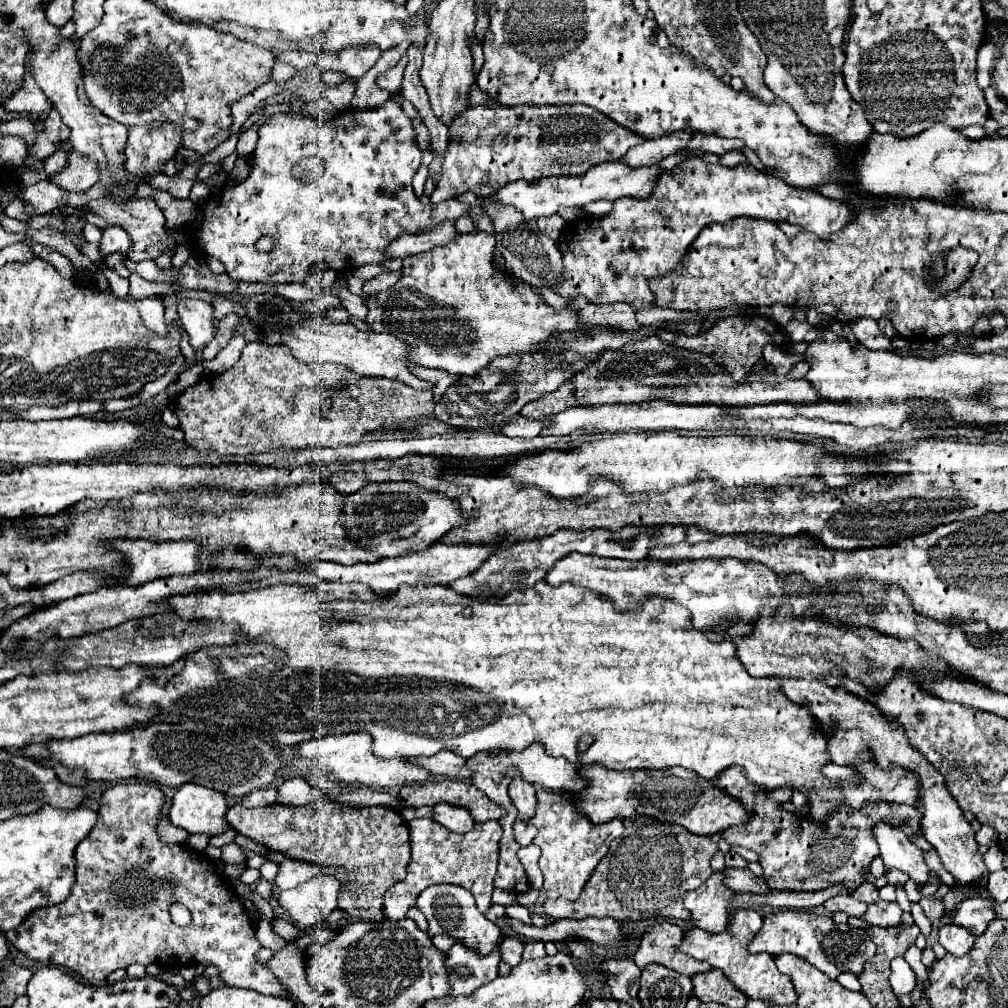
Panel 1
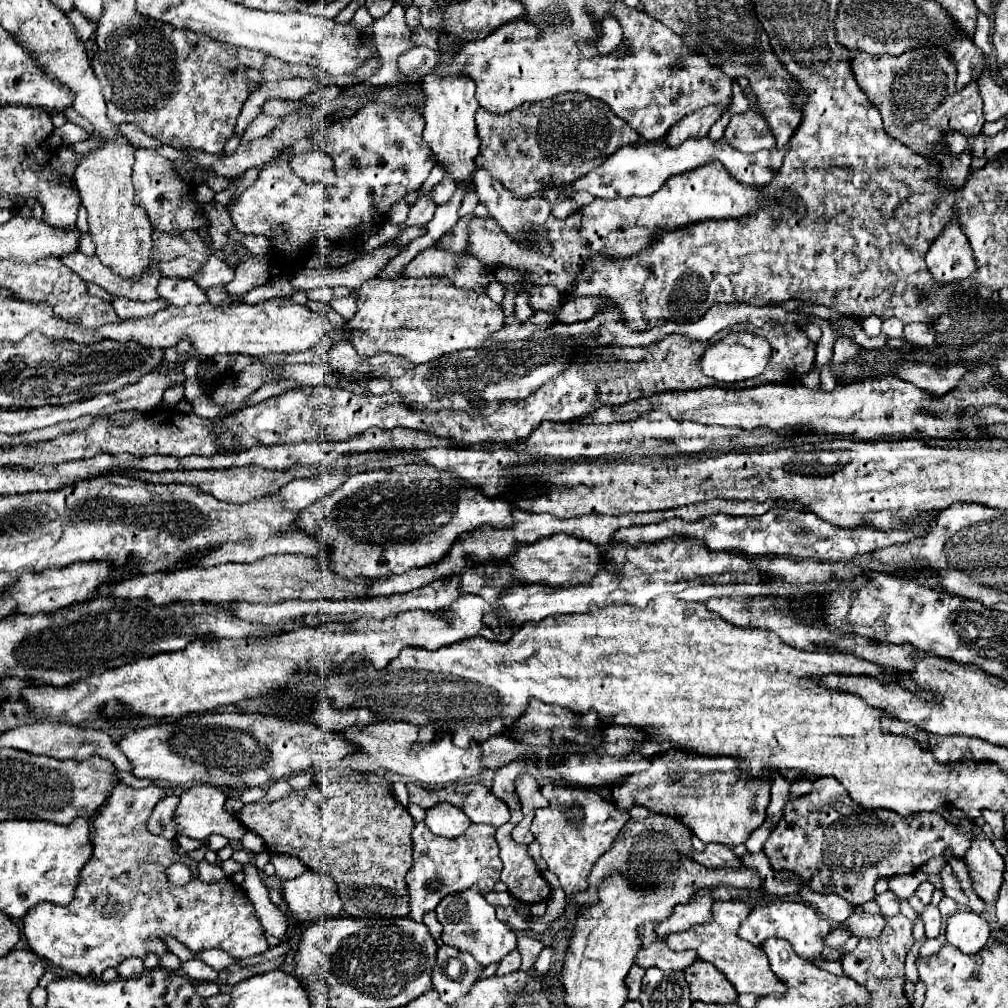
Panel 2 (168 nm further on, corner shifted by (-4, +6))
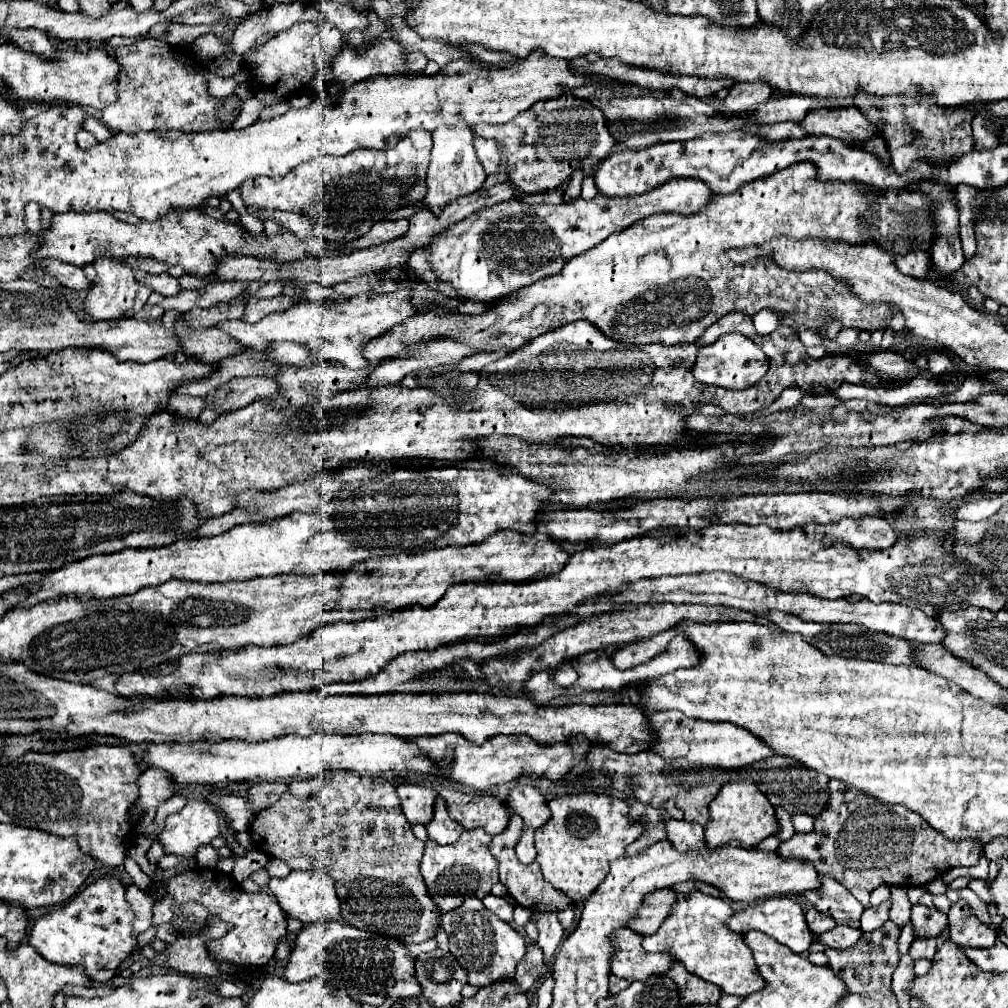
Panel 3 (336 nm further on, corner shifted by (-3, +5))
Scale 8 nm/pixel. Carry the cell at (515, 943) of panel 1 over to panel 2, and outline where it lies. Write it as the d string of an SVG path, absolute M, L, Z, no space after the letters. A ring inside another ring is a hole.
M512 951L508 957L504 957L504 961L498 963L496 975L506 975L506 973L512 973L512 971L518 971L518 969L520 969L520 953Z

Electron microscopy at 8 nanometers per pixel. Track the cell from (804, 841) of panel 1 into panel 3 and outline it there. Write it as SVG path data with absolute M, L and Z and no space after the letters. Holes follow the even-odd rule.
M837 780L829 782L829 802L827 810L815 818L815 828L809 834L793 834L787 842L775 850L775 854L783 854L783 858L799 858L799 862L811 862L819 874L831 876L841 882L863 906L869 904L869 894L879 884L893 886L925 886L931 880L943 876L949 868L955 866L975 866L979 862L979 854L983 852L983 844L979 842L951 842L943 838L933 826L927 826L919 814L903 808L903 806L885 806L877 798L859 796L857 800L845 804L843 802L843 784Z

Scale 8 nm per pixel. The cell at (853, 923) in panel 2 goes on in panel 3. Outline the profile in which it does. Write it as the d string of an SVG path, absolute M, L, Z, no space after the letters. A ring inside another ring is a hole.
M835 926L833 930L819 934L817 940L819 940L821 944L829 946L829 948L843 950L843 948L855 946L855 944L859 942L861 936L863 936L863 930L859 930L859 928L851 928L851 926Z

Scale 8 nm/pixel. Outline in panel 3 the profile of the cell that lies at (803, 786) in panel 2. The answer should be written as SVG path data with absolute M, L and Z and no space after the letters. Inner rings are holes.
M791 814L791 822L797 832L811 832L813 830L813 818L807 814Z

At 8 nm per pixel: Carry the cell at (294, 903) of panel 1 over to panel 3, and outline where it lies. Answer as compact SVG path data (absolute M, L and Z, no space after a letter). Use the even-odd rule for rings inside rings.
M321 870L309 872L291 872L287 878L273 878L269 880L269 892L277 898L279 906L287 912L287 916L301 920L303 924L309 922L325 922L325 920L339 920L339 898L335 894L335 880Z

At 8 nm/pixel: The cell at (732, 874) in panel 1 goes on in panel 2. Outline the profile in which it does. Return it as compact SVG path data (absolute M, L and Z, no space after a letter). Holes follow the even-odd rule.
M708 843L704 847L704 851L694 851L692 849L692 859L696 859L700 865L708 865L708 867L720 867L720 865L736 865L736 861L740 861L732 849L724 847L724 845L716 845L716 843Z

